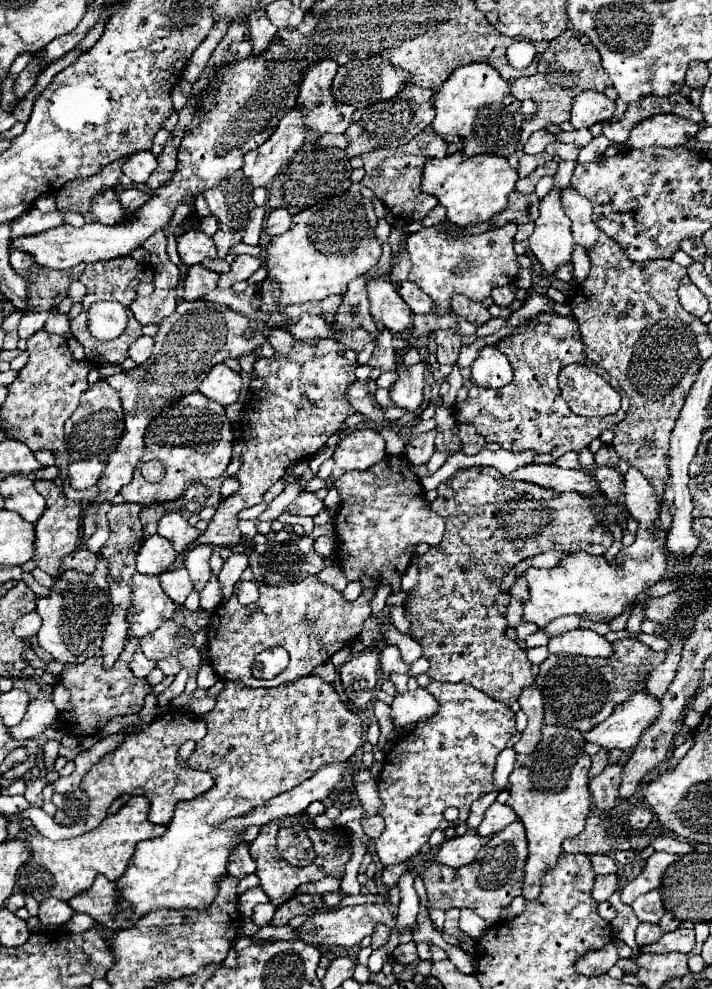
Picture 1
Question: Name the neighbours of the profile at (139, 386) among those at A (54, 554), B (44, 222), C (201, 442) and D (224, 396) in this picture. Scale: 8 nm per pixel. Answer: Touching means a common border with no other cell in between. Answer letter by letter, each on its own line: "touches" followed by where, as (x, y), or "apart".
A: touches (81, 528)
B: apart
C: touches (155, 416)
D: touches (208, 373)

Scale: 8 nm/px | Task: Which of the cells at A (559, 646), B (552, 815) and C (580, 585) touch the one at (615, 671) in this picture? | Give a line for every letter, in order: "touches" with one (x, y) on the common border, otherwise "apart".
A: touches (584, 655)
B: touches (564, 725)
C: apart

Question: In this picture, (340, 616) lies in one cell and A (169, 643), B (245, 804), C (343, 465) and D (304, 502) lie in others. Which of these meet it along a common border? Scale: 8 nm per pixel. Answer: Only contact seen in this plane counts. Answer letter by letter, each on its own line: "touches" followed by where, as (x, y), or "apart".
A: touches (209, 620)
B: touches (267, 687)
C: apart
D: apart

